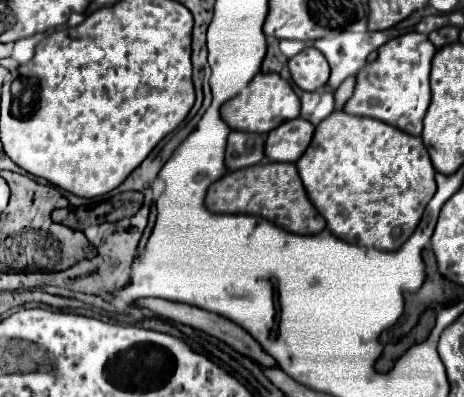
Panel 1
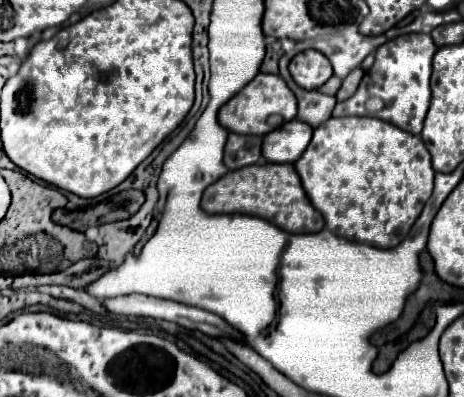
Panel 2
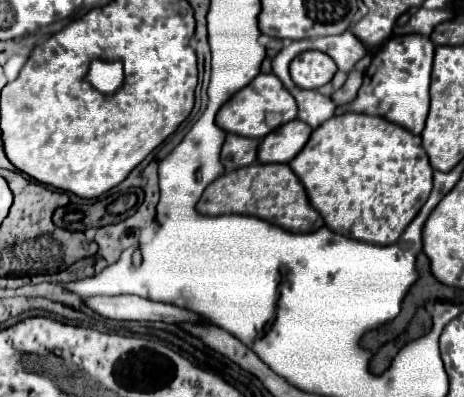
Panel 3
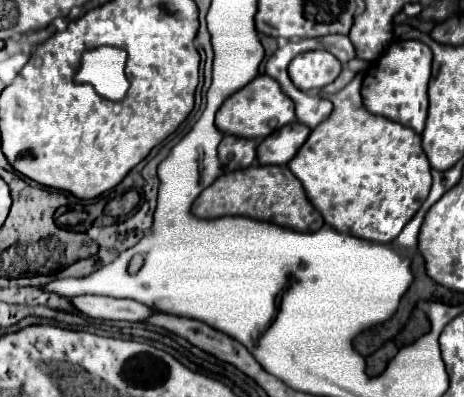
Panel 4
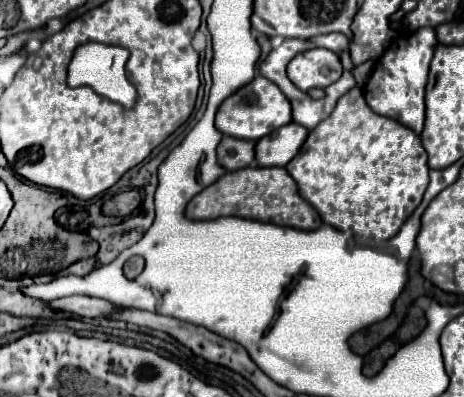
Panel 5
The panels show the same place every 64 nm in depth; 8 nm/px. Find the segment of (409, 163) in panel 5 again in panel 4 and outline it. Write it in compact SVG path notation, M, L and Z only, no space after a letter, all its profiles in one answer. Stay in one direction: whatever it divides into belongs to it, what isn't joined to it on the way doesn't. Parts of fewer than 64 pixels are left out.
M356 74L352 82L346 84L340 92L328 96L334 104L334 112L330 114L330 118L326 118L312 130L306 144L300 148L288 168L302 182L308 200L324 216L328 226L362 240L388 244L402 232L402 228L410 222L410 218L428 198L432 186L430 164L422 150L422 140L416 132L384 116L376 116L364 110L360 98L360 84L362 74Z

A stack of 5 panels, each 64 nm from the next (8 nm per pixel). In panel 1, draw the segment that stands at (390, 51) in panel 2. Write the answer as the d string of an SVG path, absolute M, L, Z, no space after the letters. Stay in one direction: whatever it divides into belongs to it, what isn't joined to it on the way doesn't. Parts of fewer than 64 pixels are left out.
M408 32L404 36L392 38L388 44L384 44L384 48L378 50L378 58L368 62L356 74L354 96L348 100L344 110L348 114L376 118L410 136L420 136L422 120L430 104L428 76L434 52L436 48L432 48L432 42L426 34Z

